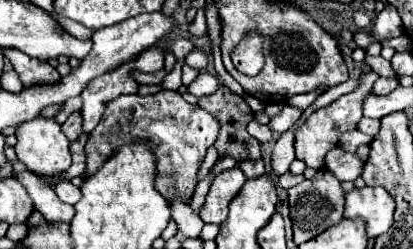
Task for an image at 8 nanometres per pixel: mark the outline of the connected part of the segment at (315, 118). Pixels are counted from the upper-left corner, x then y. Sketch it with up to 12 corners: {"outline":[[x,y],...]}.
{"outline":[[379,75],[315,111],[295,133],[295,157],[321,169],[339,135],[357,129]]}

